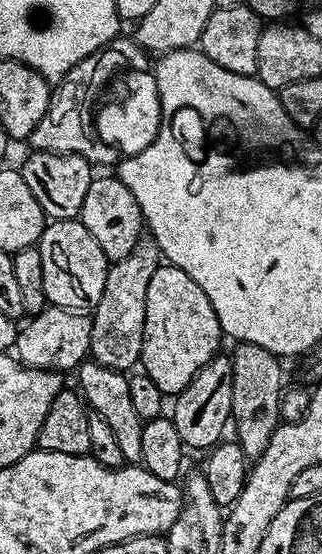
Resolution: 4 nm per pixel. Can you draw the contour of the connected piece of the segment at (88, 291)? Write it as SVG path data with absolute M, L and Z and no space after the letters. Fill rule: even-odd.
M79 218L53 219L45 226L38 246L42 253L42 281L48 303L54 307L65 307L81 313L88 313L96 308L102 297L102 289L106 289L110 260L102 253L98 241L90 237L90 229L86 229L86 225L82 225Z

